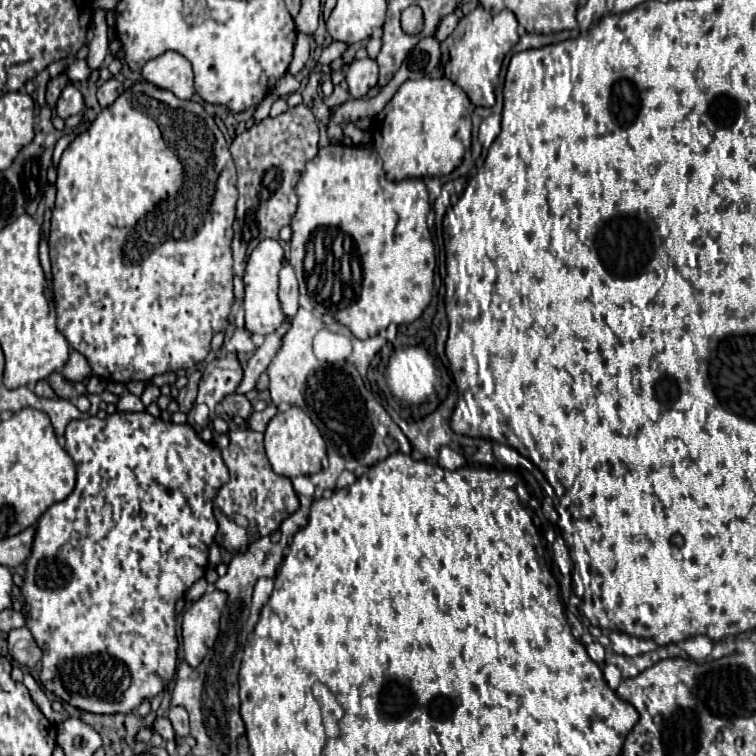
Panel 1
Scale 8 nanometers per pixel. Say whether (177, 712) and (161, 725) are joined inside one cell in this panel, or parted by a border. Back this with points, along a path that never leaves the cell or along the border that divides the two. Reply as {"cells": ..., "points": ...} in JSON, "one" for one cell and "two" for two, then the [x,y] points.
{"cells":"two","points":[[167,717],[170,720],[172,727],[174,728],[175,738]]}

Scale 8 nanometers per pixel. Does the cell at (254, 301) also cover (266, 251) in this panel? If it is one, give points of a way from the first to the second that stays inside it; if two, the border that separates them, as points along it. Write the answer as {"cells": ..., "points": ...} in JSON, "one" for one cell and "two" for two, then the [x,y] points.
{"cells":"one","points":[[262,276]]}

